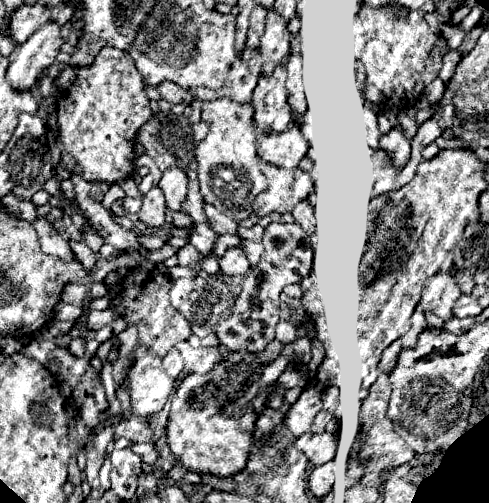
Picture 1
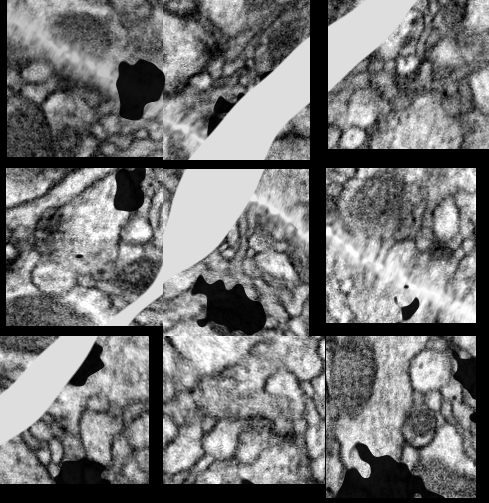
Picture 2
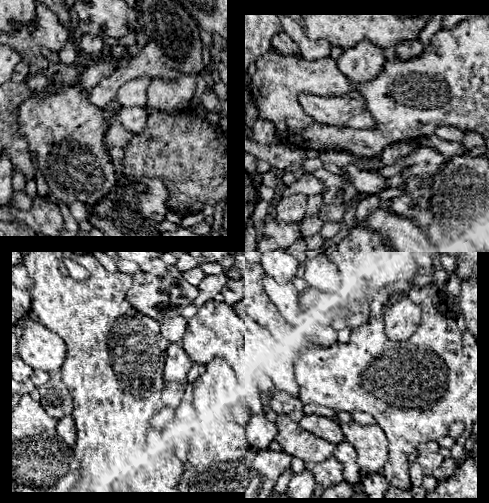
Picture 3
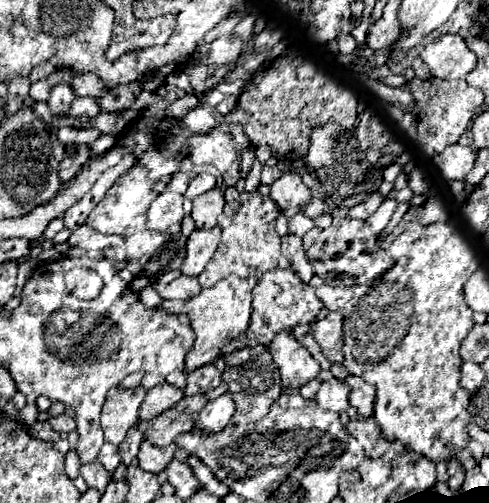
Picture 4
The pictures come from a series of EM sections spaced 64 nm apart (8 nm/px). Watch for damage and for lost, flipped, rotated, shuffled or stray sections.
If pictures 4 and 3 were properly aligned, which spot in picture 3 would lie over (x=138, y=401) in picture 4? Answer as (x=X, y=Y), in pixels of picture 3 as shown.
(x=346, y=429)

